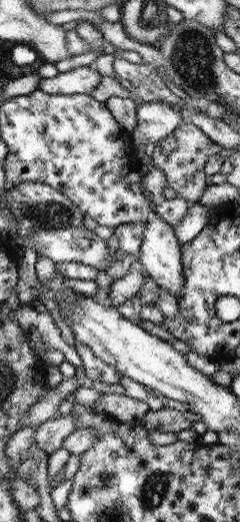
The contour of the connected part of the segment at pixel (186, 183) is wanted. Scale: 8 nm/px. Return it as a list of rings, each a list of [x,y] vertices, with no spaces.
[[[182,122],[155,143],[151,161],[158,170],[163,172],[165,186],[174,190],[176,196],[184,201],[196,203],[207,186],[203,173],[204,163],[209,156],[220,150],[221,146],[210,140],[197,126],[190,122]]]

